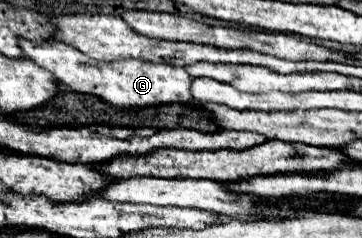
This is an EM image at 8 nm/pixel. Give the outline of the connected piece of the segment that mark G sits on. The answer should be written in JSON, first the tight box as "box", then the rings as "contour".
{"box":[18,38,192,108],"contour":[[[18,38],[18,46],[26,54],[26,58],[34,60],[38,66],[52,72],[58,78],[58,82],[66,84],[74,92],[94,94],[118,108],[140,108],[140,106],[188,102],[192,98],[190,76],[180,66],[172,66],[166,62],[146,62],[136,58],[124,58],[118,62],[90,62],[86,54],[58,40],[46,40],[36,44],[26,38]]]}

